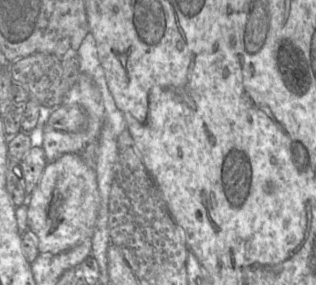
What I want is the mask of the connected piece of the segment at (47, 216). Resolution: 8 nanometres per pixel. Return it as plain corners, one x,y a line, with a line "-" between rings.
66,153
47,163
28,198
28,225
36,238
40,254
58,254
91,239
100,204
94,167
82,156

